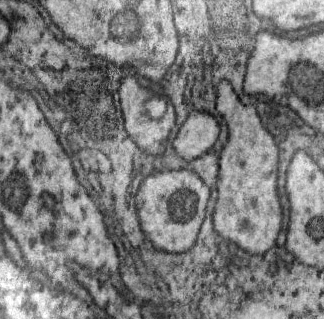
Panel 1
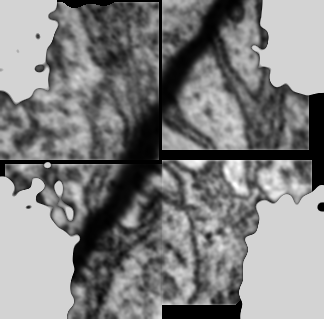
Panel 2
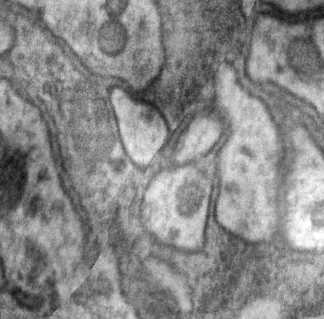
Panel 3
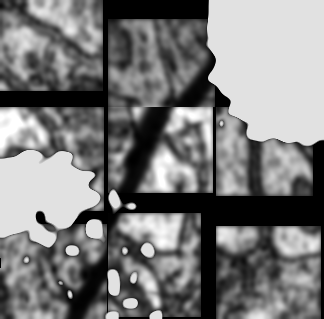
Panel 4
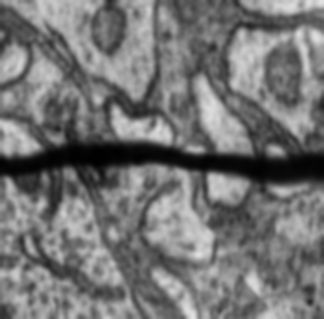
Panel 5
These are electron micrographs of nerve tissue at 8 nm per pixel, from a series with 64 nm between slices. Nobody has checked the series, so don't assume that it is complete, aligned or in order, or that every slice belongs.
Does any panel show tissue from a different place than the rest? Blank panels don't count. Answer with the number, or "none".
none

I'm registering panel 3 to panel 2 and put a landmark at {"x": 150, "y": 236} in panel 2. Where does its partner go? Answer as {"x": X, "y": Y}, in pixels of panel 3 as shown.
{"x": 125, "y": 75}

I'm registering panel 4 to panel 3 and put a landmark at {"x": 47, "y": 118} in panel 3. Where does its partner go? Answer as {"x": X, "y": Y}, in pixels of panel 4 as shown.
{"x": 48, "y": 123}

